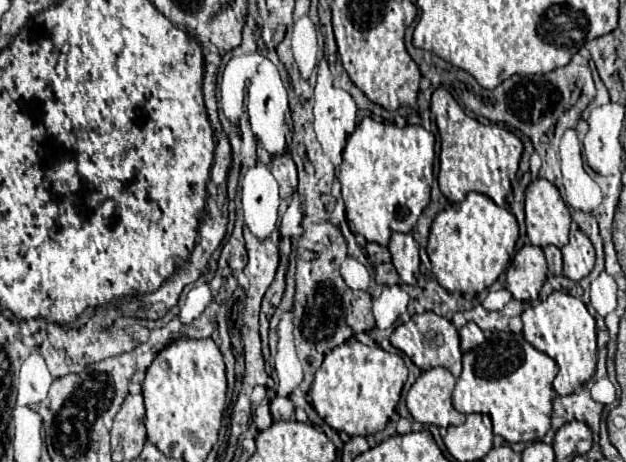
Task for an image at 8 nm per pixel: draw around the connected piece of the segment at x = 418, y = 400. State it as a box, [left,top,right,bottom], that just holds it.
[407,367,466,427]

